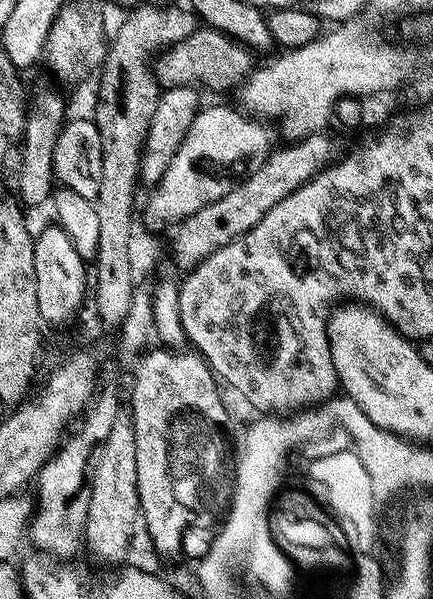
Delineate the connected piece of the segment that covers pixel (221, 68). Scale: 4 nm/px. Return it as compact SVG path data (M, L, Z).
M210 27L196 28L193 35L181 39L175 45L170 45L154 58L153 68L155 77L163 89L185 87L186 85L198 86L203 81L202 88L231 89L243 84L253 68L252 50L246 45L240 45L227 33Z

